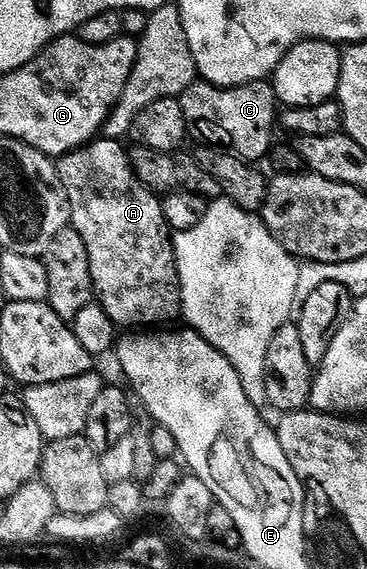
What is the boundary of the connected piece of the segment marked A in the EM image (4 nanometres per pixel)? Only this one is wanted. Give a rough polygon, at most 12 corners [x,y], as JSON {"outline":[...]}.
{"outline":[[121,141],[56,162],[96,304],[182,316],[162,198]]}

